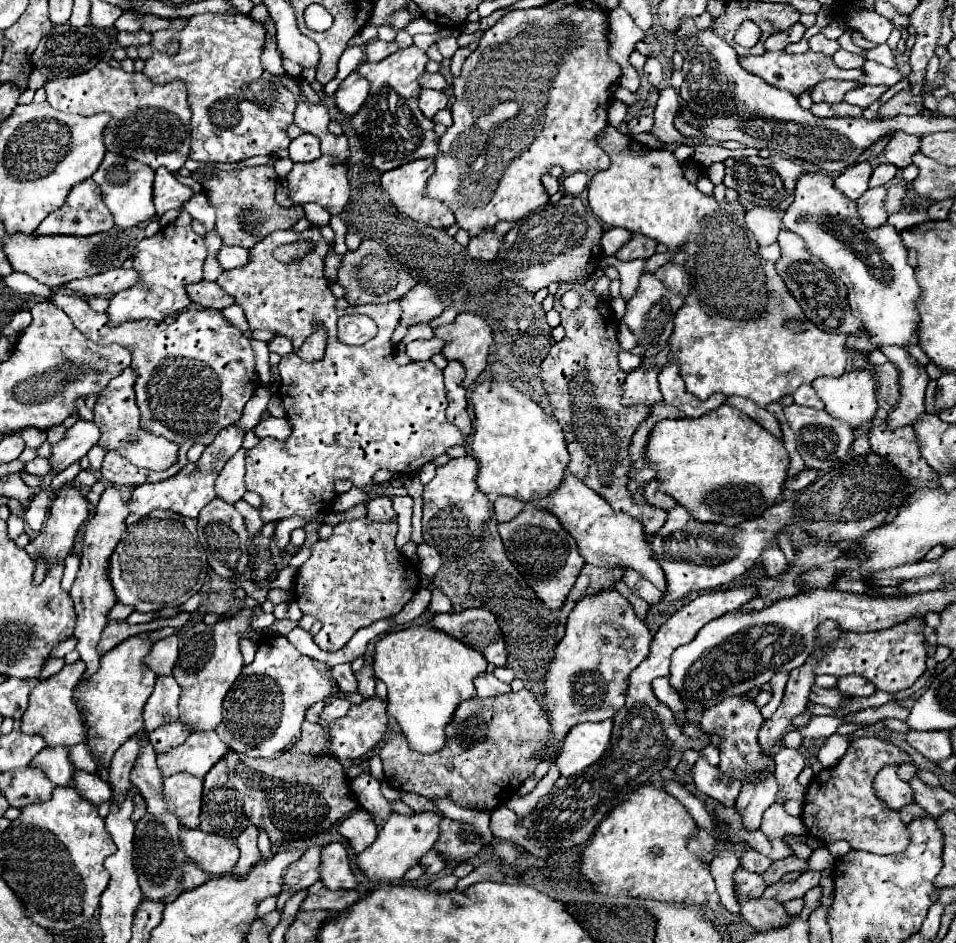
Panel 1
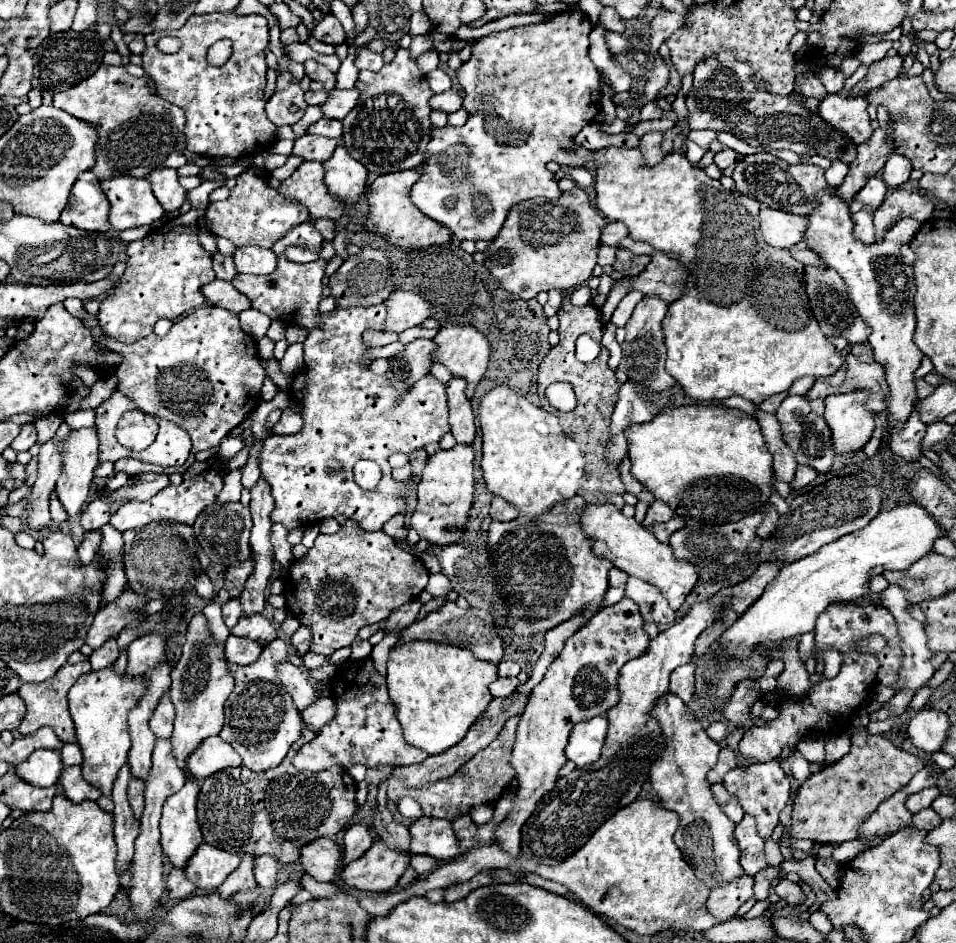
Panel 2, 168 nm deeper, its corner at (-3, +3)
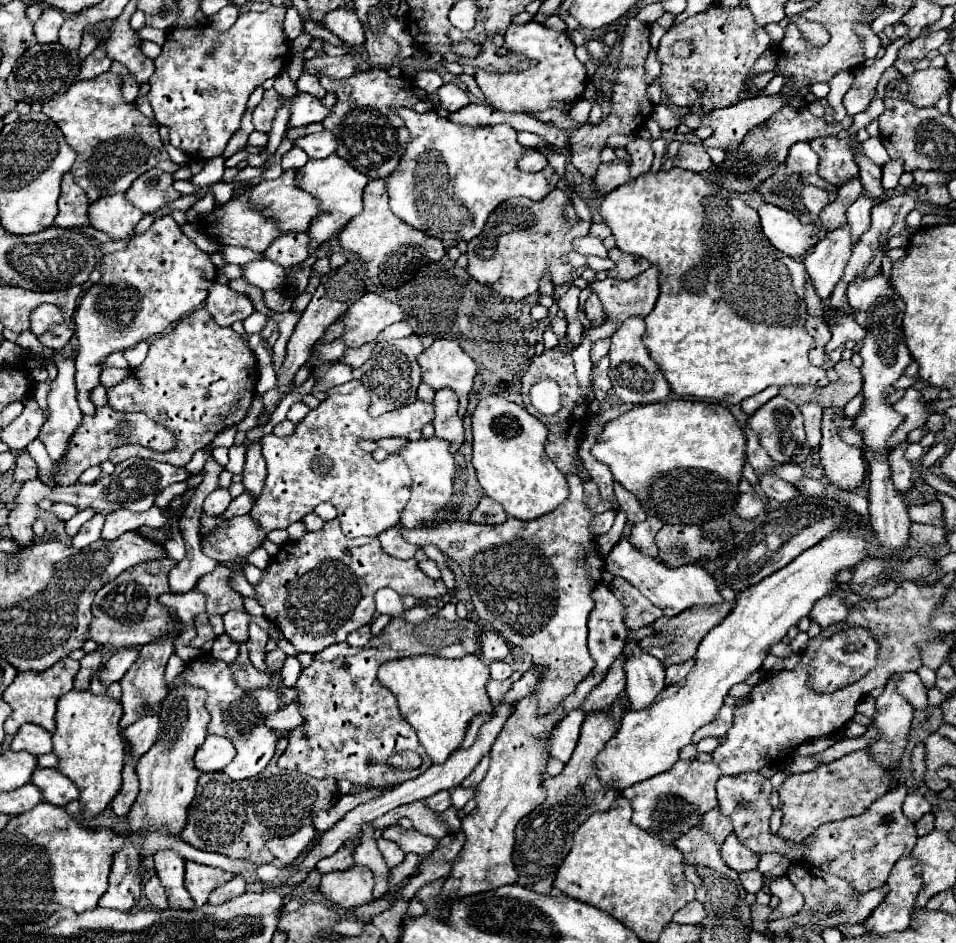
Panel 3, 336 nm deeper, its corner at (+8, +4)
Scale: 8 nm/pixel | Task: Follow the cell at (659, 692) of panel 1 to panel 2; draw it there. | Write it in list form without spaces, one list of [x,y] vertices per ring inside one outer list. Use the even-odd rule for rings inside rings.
[[[690,662],[676,668],[670,676],[670,692],[680,696],[684,702],[690,702],[694,694],[694,670],[696,670],[696,664]]]

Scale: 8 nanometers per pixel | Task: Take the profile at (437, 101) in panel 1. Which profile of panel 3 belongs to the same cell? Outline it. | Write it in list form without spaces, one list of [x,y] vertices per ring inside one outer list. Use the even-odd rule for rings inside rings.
[[[453,83],[441,85],[437,89],[437,95],[439,95],[439,107],[447,109],[449,113],[453,113],[453,111],[457,111],[457,109],[471,103],[467,91],[463,91],[459,85],[453,85]]]

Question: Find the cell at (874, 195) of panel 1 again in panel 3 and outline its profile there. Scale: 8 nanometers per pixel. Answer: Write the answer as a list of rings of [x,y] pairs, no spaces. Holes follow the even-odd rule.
[[[849,223],[827,233],[811,251],[807,251],[803,263],[807,273],[815,285],[815,291],[821,299],[827,299],[835,285],[839,283],[851,255],[853,239],[849,231]]]

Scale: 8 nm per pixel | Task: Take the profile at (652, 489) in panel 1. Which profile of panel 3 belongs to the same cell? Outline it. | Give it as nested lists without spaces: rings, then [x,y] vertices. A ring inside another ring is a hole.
[[[647,517],[645,521],[635,523],[633,529],[631,529],[631,543],[637,549],[641,549],[643,553],[647,553],[651,557],[657,557],[659,549],[655,545],[655,535],[661,529],[661,525],[663,525],[663,521],[657,519],[657,517]]]

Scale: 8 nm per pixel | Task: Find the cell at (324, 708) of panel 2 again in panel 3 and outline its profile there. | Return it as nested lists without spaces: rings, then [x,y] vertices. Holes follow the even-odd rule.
[[[291,701],[289,705],[283,705],[277,713],[269,715],[269,719],[265,721],[271,729],[277,731],[293,731],[295,727],[299,727],[303,723],[303,715],[301,715],[301,703]]]

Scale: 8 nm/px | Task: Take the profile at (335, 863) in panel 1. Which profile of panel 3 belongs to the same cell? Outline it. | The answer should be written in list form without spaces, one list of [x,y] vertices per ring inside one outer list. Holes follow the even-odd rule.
[[[305,825],[295,835],[267,841],[267,847],[283,865],[293,865],[313,841],[315,841],[315,829],[311,825]]]

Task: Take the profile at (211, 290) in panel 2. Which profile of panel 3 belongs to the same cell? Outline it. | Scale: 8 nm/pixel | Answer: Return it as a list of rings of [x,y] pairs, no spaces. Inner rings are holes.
[[[215,281],[213,287],[209,287],[205,307],[221,327],[231,327],[235,321],[241,321],[253,313],[253,303],[247,295],[235,293],[219,281]]]

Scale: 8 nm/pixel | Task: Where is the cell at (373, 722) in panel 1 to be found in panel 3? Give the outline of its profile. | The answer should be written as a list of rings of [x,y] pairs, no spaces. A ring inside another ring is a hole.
[[[447,603],[439,613],[431,615],[417,605],[407,609],[399,619],[391,619],[379,637],[373,637],[365,647],[335,643],[317,653],[309,667],[303,667],[297,681],[305,723],[289,731],[289,745],[281,755],[281,769],[297,769],[305,775],[323,779],[349,779],[355,785],[387,787],[415,779],[427,771],[433,761],[419,745],[413,727],[401,717],[395,696],[377,681],[381,663],[411,655],[439,655],[461,659],[481,651],[481,627],[471,619],[459,619],[453,603]],[[401,751],[415,751],[423,757],[417,769],[395,769],[387,761]]]

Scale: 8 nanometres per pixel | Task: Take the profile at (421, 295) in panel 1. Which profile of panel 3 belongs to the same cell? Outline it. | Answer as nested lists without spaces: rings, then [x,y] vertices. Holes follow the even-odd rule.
[[[365,293],[345,313],[343,339],[349,347],[361,347],[373,341],[385,327],[403,321],[401,307],[377,293]]]

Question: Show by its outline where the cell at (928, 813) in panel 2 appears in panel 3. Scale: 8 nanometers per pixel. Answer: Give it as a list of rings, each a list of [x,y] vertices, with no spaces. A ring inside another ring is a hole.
[[[931,813],[923,815],[923,817],[915,823],[915,831],[917,831],[919,837],[925,835],[925,833],[931,833],[933,829],[935,829],[935,823],[933,823],[933,815],[931,815]]]

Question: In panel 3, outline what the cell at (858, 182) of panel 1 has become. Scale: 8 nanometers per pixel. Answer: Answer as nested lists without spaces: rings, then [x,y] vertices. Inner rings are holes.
[[[859,195],[859,199],[847,209],[847,221],[851,225],[851,237],[853,237],[853,243],[859,239],[859,235],[863,231],[867,231],[869,227],[869,213],[871,213],[871,207],[875,205],[875,199],[869,199],[869,195]]]

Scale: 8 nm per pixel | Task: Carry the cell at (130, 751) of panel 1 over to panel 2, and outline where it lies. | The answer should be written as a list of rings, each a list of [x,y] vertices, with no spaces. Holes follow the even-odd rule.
[[[126,764],[124,770],[120,770],[116,782],[114,782],[114,792],[112,792],[112,802],[114,802],[114,834],[116,834],[116,844],[118,844],[118,856],[116,856],[116,868],[124,870],[126,864],[130,864],[132,860],[132,852],[134,852],[134,840],[140,834],[140,822],[134,818],[130,804],[128,804],[128,796],[126,796],[126,788],[128,788],[128,780],[132,778],[130,768]]]

